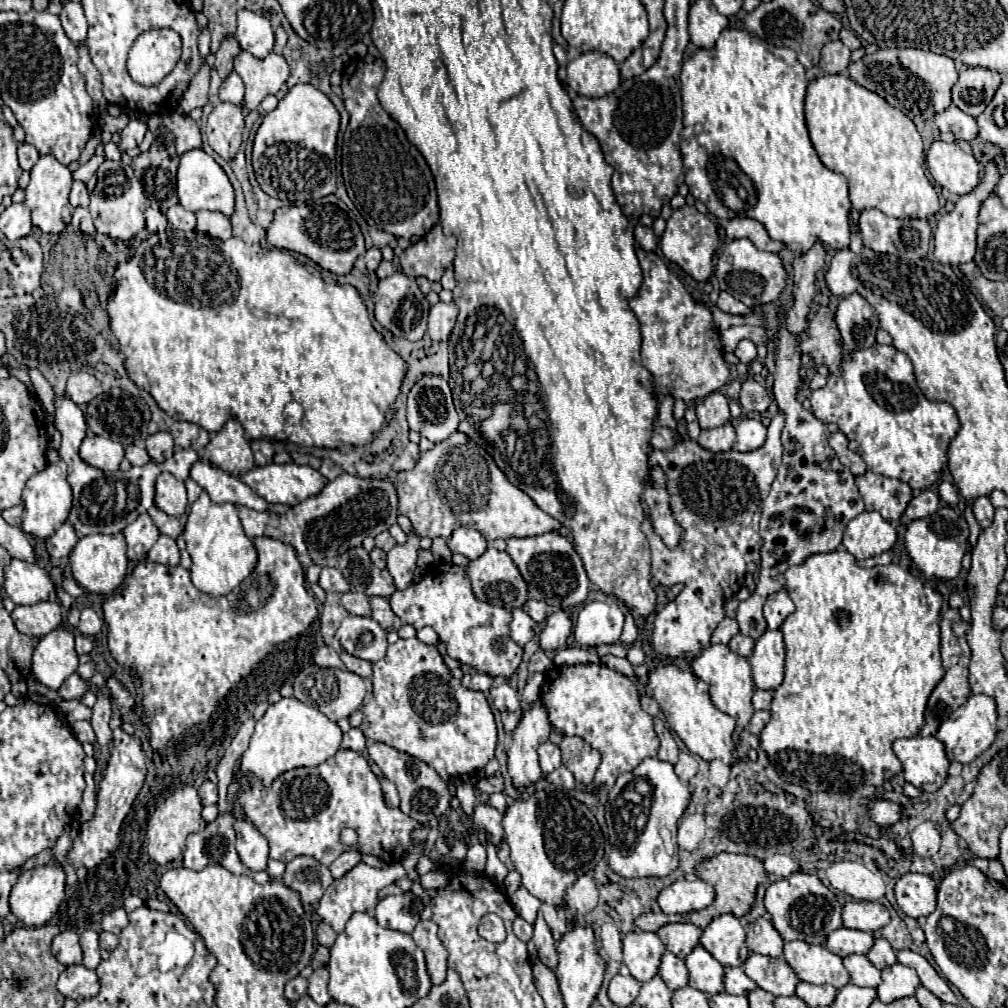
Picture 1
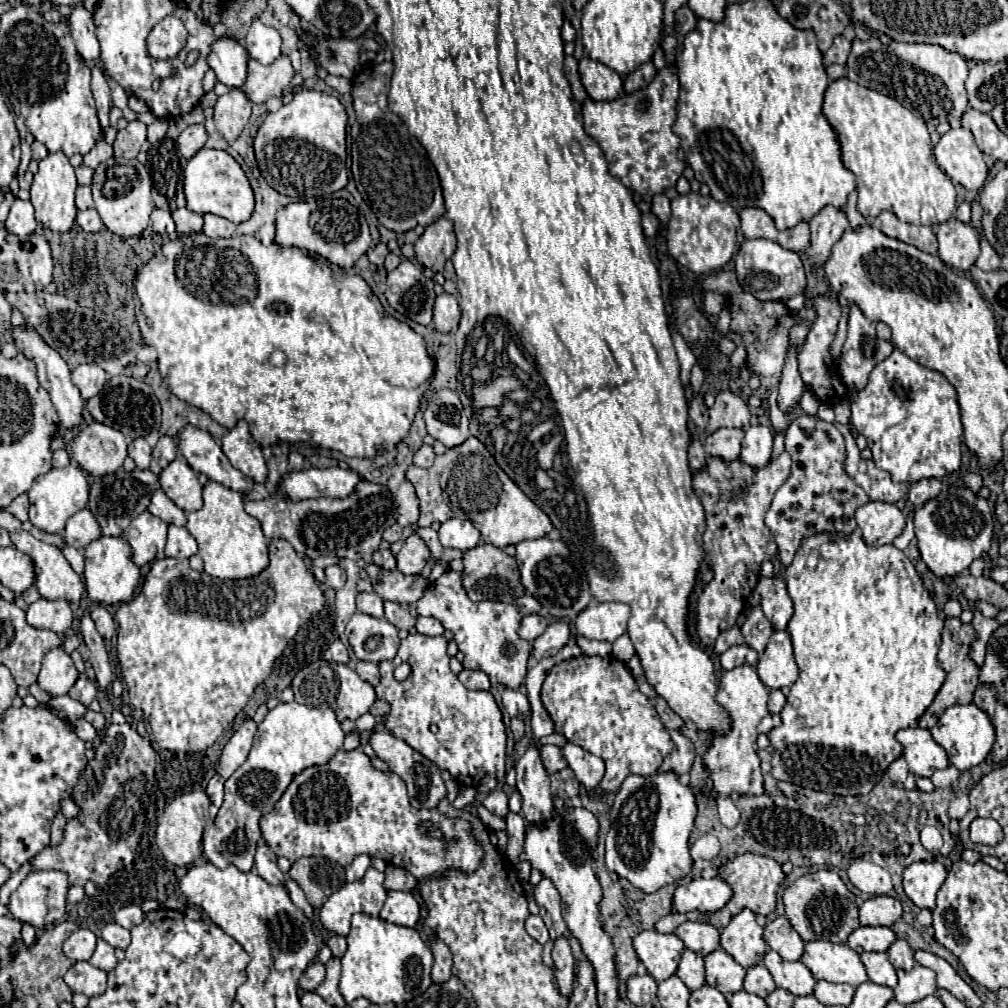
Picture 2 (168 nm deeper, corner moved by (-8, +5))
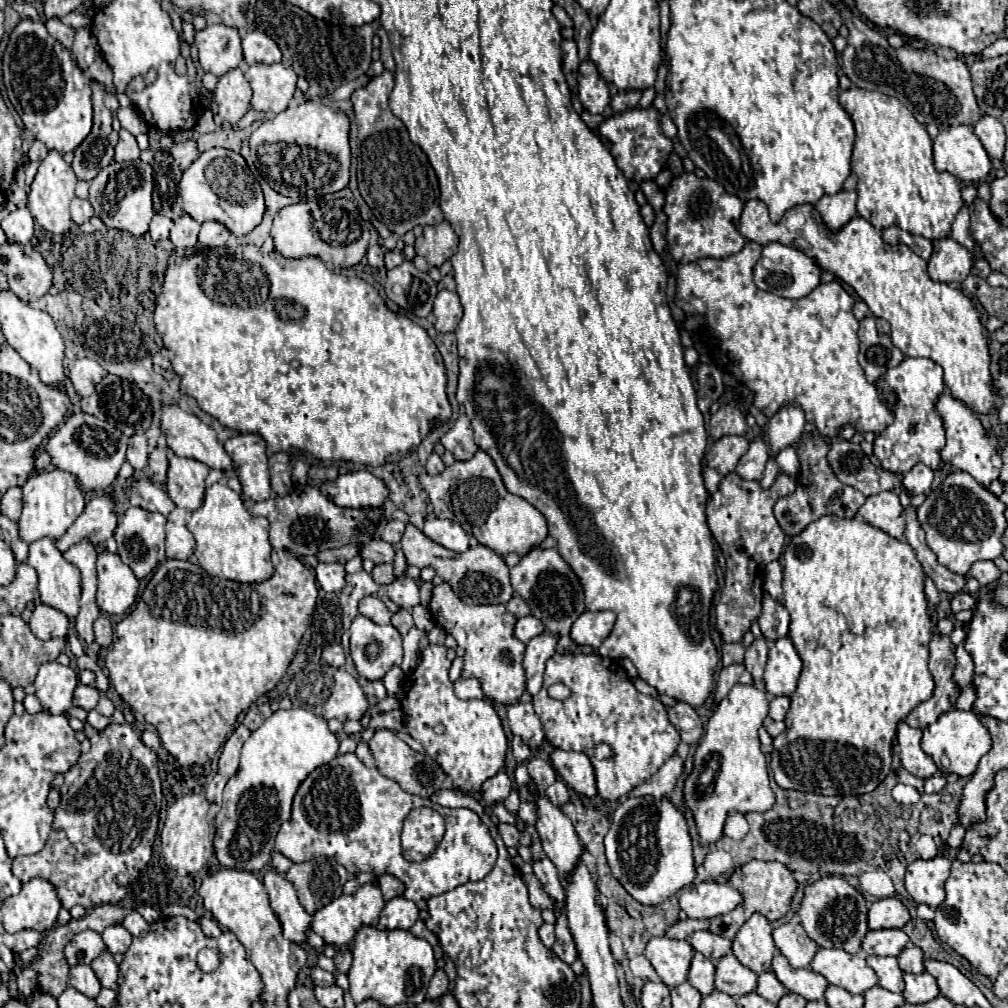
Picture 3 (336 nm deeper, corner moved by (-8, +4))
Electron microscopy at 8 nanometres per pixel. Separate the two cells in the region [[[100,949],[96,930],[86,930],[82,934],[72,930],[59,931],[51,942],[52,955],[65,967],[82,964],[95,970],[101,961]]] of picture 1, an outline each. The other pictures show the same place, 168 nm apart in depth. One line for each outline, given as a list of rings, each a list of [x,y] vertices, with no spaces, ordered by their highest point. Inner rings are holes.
[[[72,930],[59,931],[59,934],[52,939],[51,952],[54,958],[65,967],[83,962],[79,934]]]
[[[86,930],[79,934],[79,944],[83,953],[82,965],[90,970],[95,970],[101,961],[99,932]]]

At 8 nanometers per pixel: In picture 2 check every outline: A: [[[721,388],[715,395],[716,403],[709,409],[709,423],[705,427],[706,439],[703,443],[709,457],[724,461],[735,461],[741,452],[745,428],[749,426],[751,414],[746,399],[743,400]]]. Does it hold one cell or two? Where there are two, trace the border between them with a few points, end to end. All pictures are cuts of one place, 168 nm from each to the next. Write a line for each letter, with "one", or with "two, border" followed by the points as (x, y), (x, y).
A: two, border (743, 429), (741, 427), (723, 427), (706, 435)

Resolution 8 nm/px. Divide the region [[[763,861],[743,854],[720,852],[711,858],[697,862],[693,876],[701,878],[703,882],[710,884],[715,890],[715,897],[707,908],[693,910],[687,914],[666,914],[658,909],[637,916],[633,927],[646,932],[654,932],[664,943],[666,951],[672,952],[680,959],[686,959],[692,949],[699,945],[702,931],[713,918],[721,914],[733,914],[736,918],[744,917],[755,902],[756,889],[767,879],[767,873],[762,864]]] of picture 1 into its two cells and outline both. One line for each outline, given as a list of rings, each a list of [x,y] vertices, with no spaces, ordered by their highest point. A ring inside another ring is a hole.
[[[720,852],[711,858],[697,862],[693,876],[701,878],[703,882],[707,882],[714,888],[715,897],[712,903],[707,908],[693,910],[687,914],[666,914],[661,910],[652,909],[650,912],[637,916],[633,927],[655,933],[660,927],[670,923],[689,923],[704,929],[712,922],[713,918],[717,918],[721,914],[733,914],[738,919],[744,917],[755,902],[756,889],[767,879],[767,873],[762,862],[754,856],[728,852]]]
[[[670,923],[655,932],[664,943],[666,951],[672,952],[680,959],[686,959],[692,949],[699,945],[703,929],[689,923]]]

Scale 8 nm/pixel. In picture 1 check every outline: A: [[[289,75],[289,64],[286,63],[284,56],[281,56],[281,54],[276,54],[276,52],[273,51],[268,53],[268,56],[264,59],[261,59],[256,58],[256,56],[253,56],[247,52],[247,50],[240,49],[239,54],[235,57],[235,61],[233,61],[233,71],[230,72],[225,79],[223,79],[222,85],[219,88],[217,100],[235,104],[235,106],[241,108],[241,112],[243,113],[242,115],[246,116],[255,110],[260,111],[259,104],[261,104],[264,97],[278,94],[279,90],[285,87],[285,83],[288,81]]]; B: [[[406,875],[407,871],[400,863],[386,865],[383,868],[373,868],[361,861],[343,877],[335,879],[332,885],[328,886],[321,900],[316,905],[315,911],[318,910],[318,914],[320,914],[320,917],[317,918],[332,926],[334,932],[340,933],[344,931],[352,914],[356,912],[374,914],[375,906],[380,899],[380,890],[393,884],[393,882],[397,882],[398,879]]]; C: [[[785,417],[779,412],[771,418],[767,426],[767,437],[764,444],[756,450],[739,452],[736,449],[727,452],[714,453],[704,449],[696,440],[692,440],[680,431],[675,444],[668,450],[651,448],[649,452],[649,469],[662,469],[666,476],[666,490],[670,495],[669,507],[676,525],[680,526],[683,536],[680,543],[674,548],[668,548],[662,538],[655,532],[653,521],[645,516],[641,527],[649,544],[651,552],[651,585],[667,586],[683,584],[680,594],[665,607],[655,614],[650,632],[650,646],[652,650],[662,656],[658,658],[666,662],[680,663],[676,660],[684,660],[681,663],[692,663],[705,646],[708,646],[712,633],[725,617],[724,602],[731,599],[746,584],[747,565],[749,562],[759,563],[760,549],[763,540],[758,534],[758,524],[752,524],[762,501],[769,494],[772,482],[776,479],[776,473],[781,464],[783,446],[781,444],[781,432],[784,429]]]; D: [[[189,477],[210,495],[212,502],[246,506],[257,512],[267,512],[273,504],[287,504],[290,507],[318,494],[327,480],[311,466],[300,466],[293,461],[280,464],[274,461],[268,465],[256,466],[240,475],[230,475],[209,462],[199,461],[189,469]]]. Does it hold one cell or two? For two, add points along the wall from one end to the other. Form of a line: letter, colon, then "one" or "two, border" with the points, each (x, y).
A: two, border (233, 70), (244, 86), (241, 109)
B: one
C: one
D: two, border (237, 475), (240, 480), (272, 504)

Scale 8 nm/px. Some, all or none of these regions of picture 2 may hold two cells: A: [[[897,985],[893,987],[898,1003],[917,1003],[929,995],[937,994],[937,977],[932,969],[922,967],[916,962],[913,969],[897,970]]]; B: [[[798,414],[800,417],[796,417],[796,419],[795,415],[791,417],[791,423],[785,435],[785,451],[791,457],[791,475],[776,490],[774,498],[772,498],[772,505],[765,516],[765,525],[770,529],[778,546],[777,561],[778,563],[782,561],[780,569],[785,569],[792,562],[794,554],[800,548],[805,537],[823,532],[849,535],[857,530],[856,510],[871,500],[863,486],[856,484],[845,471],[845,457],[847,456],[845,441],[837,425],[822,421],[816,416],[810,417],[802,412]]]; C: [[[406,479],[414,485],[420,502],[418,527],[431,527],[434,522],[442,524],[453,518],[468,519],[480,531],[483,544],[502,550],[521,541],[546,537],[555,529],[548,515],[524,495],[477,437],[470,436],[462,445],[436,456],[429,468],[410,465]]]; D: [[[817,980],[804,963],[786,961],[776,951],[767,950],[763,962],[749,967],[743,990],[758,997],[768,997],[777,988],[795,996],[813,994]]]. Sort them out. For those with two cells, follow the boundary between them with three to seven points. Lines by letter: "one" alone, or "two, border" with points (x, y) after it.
A: one
B: one
C: one
D: two, border (763, 962), (762, 964), (773, 978), (777, 987)

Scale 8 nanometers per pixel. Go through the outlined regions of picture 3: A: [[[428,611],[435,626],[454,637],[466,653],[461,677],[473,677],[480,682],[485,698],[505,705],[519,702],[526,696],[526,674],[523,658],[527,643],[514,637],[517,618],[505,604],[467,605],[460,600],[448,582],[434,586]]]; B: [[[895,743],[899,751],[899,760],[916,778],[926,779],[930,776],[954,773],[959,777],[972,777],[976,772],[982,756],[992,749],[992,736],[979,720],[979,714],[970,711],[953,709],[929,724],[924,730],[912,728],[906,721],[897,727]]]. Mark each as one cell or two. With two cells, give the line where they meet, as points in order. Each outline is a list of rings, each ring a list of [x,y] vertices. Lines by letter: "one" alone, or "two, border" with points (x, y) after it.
A: one
B: two, border (923, 730), (920, 742), (921, 748), (933, 760), (939, 773)

